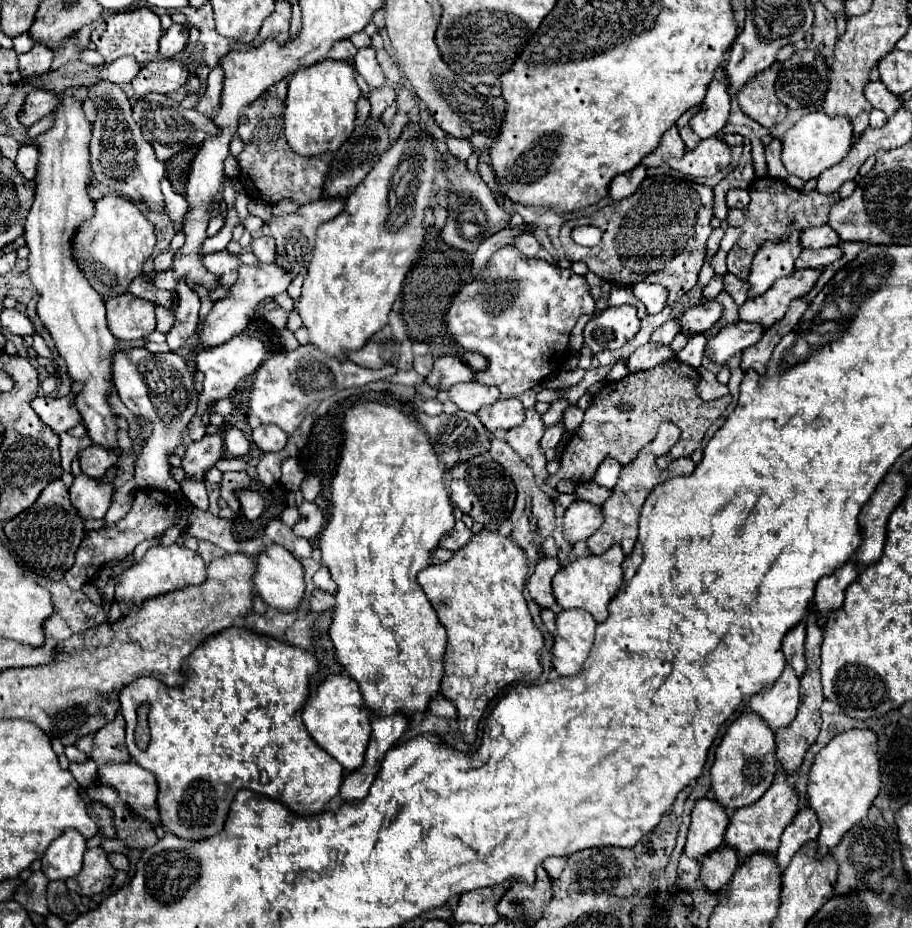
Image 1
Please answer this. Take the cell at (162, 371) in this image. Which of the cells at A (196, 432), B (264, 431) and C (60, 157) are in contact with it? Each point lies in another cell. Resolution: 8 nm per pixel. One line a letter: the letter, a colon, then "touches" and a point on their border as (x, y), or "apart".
A: touches (190, 420)
B: apart
C: touches (111, 368)

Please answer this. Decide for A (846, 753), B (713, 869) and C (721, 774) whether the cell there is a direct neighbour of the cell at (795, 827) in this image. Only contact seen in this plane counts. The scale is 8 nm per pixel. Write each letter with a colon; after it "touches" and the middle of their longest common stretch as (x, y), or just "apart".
A: touches (817, 818)
B: apart
C: apart

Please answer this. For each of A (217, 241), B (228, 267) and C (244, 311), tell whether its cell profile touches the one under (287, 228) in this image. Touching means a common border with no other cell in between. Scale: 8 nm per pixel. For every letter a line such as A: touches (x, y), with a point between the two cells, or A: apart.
A: apart
B: apart
C: touches (285, 270)

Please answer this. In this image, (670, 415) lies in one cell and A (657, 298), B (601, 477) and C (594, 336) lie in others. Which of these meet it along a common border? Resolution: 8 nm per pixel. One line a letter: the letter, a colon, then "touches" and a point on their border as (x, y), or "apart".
A: apart
B: touches (602, 462)
C: apart

